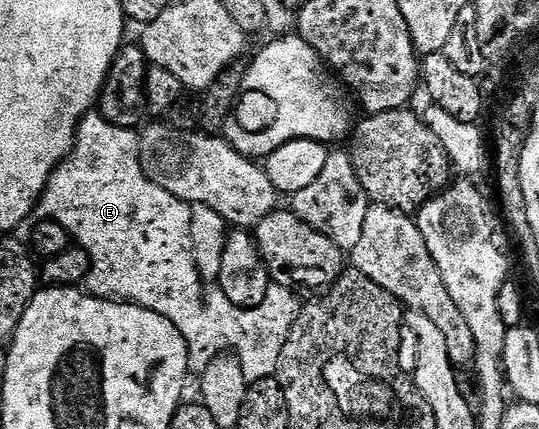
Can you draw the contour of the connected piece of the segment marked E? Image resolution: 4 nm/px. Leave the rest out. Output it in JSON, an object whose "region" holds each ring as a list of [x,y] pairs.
{"region":[[[91,112],[82,117],[74,149],[52,172],[42,199],[34,208],[35,221],[60,224],[71,239],[88,252],[90,271],[84,283],[85,293],[91,298],[104,298],[142,306],[164,317],[180,332],[186,342],[186,352],[191,363],[204,368],[222,353],[233,352],[241,365],[247,383],[273,377],[279,366],[280,352],[287,342],[295,320],[301,310],[301,301],[289,287],[273,285],[264,303],[252,309],[225,308],[217,310],[206,303],[202,295],[204,279],[198,275],[194,254],[190,251],[190,207],[172,192],[164,192],[160,184],[148,180],[138,159],[137,129],[116,128],[104,120],[101,112]]]}

